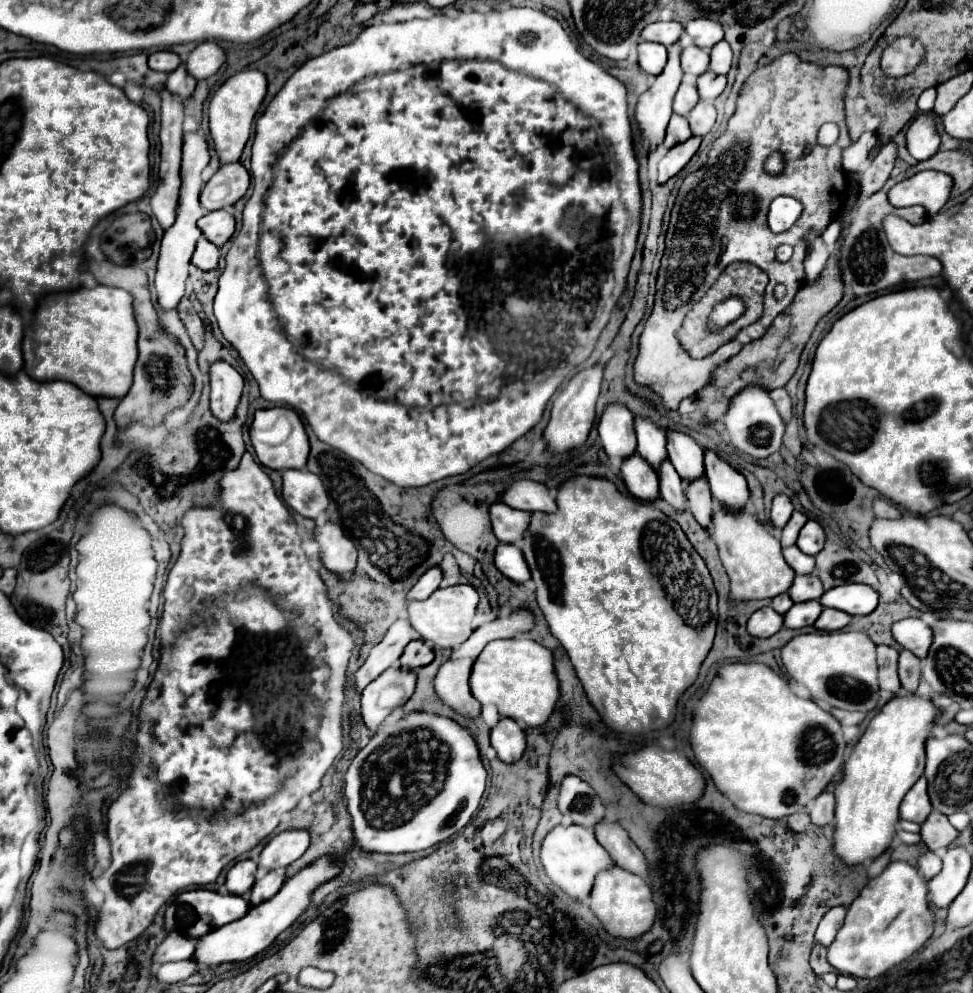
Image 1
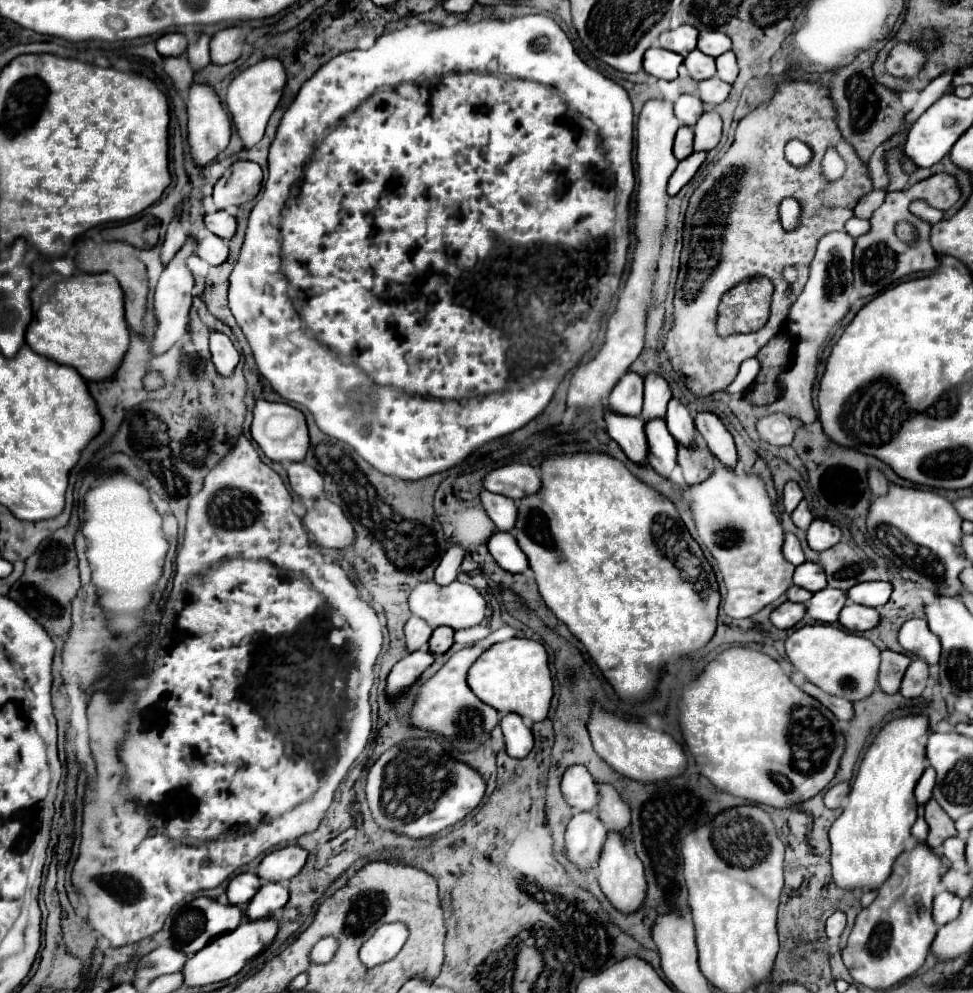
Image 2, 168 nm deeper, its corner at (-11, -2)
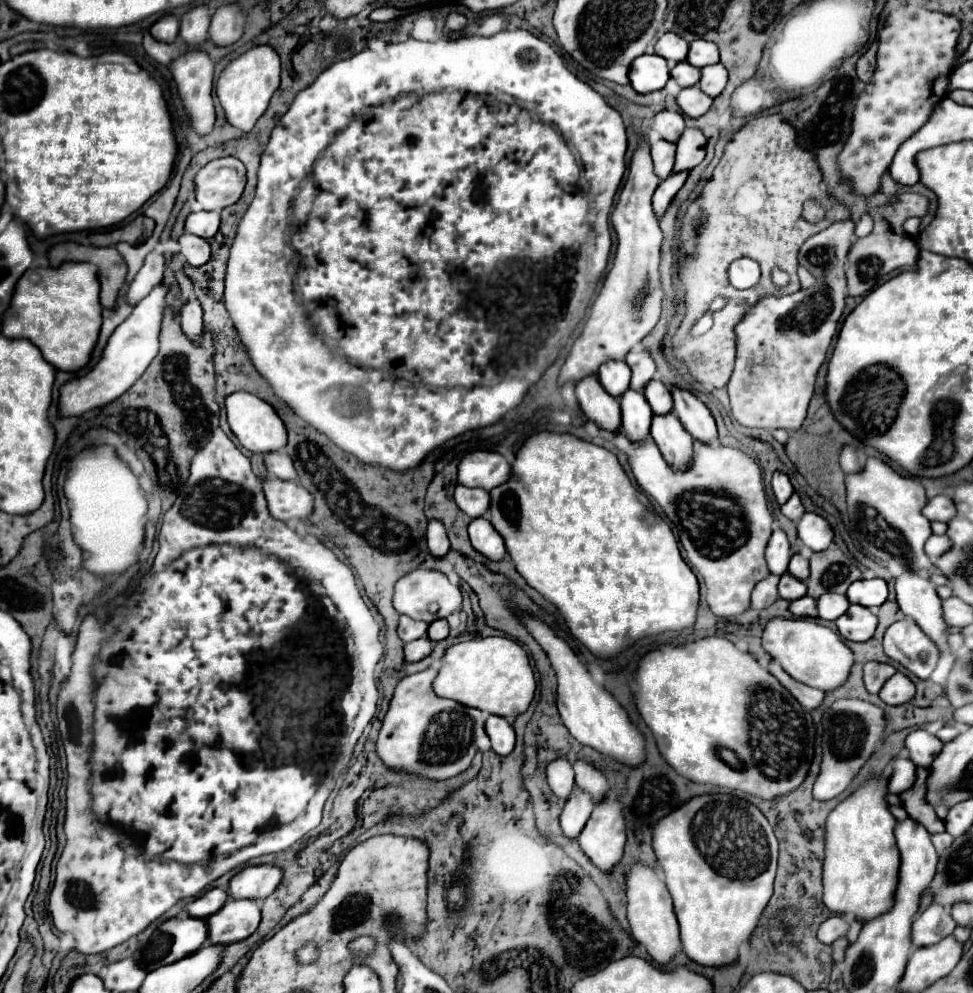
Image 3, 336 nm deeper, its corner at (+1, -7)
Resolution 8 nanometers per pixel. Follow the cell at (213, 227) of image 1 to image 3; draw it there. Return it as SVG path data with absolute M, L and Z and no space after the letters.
M215 211L191 213L185 221L185 231L199 235L203 239L211 239L219 231L219 213Z

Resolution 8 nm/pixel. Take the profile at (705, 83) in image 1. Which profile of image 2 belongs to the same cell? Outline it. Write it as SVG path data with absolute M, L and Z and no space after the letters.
M713 76L709 80L699 82L699 90L701 90L701 94L699 94L701 100L715 106L715 104L721 104L721 102L727 100L727 96L731 92L731 84L727 84L727 82L719 80L717 76Z

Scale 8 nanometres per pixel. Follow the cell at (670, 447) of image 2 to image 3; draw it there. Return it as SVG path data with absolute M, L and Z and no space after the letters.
M629 387L629 391L621 395L619 403L623 423L621 427L625 427L625 431L629 431L633 439L645 439L645 435L649 435L649 419L653 417L653 411L643 393Z

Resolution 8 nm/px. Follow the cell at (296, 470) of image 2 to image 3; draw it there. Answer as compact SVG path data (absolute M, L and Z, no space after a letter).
M279 451L265 453L265 467L267 467L267 473L277 479L289 479L289 481L297 479L295 467L293 467L289 455L285 455L285 453L279 453Z

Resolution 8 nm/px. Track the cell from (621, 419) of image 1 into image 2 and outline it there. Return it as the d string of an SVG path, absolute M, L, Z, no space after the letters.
M627 372L609 396L609 410L623 416L639 416L643 406L643 380L635 372Z

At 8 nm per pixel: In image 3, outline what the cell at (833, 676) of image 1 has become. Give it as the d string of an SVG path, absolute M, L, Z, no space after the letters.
M773 617L767 621L761 633L763 649L797 681L817 687L821 691L831 691L849 677L853 665L853 653L843 643L843 639L825 625L819 625L813 619L787 619Z

